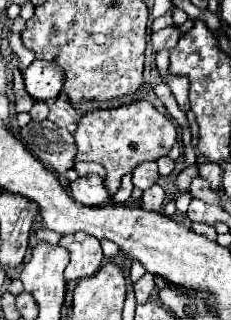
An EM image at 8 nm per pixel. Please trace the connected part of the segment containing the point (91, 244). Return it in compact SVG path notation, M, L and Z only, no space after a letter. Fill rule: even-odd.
M73 233L73 235L63 235L59 243L63 247L67 247L71 253L71 261L65 269L67 281L85 279L99 271L103 253L101 253L101 245L95 237L91 237L87 233Z

